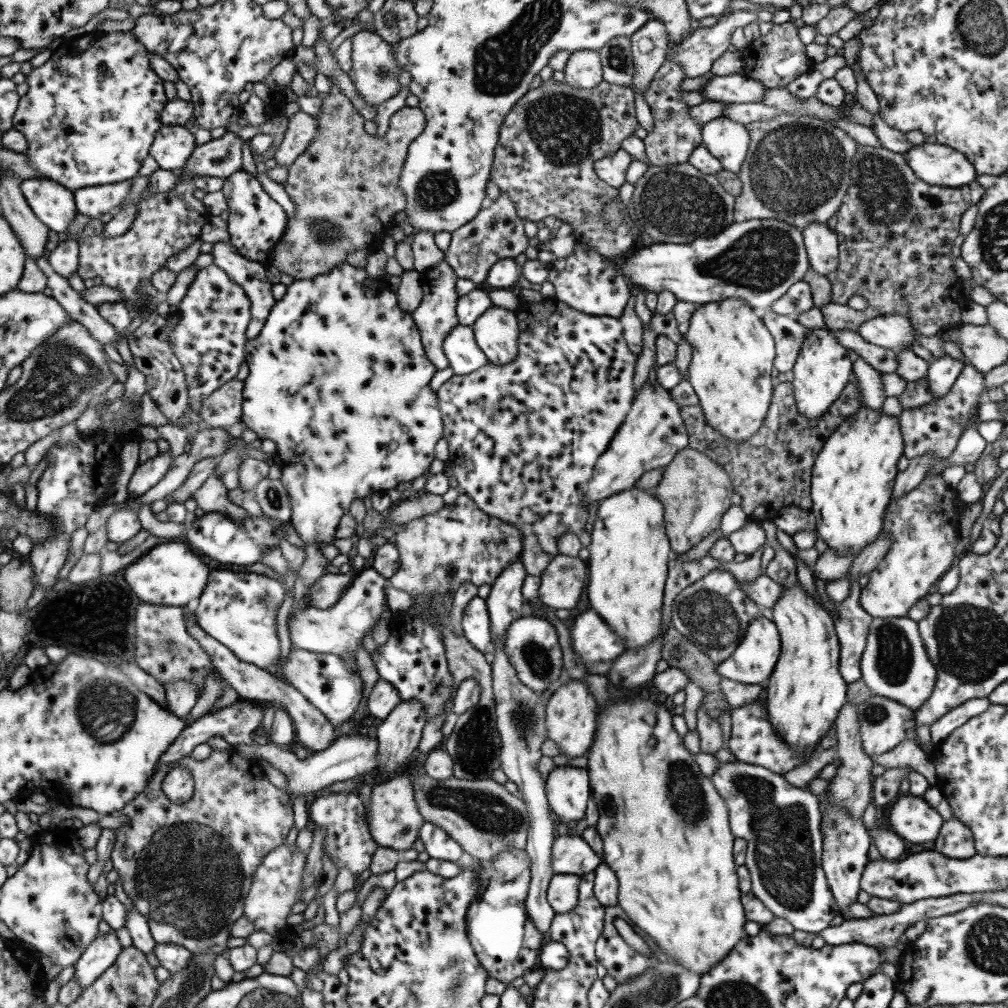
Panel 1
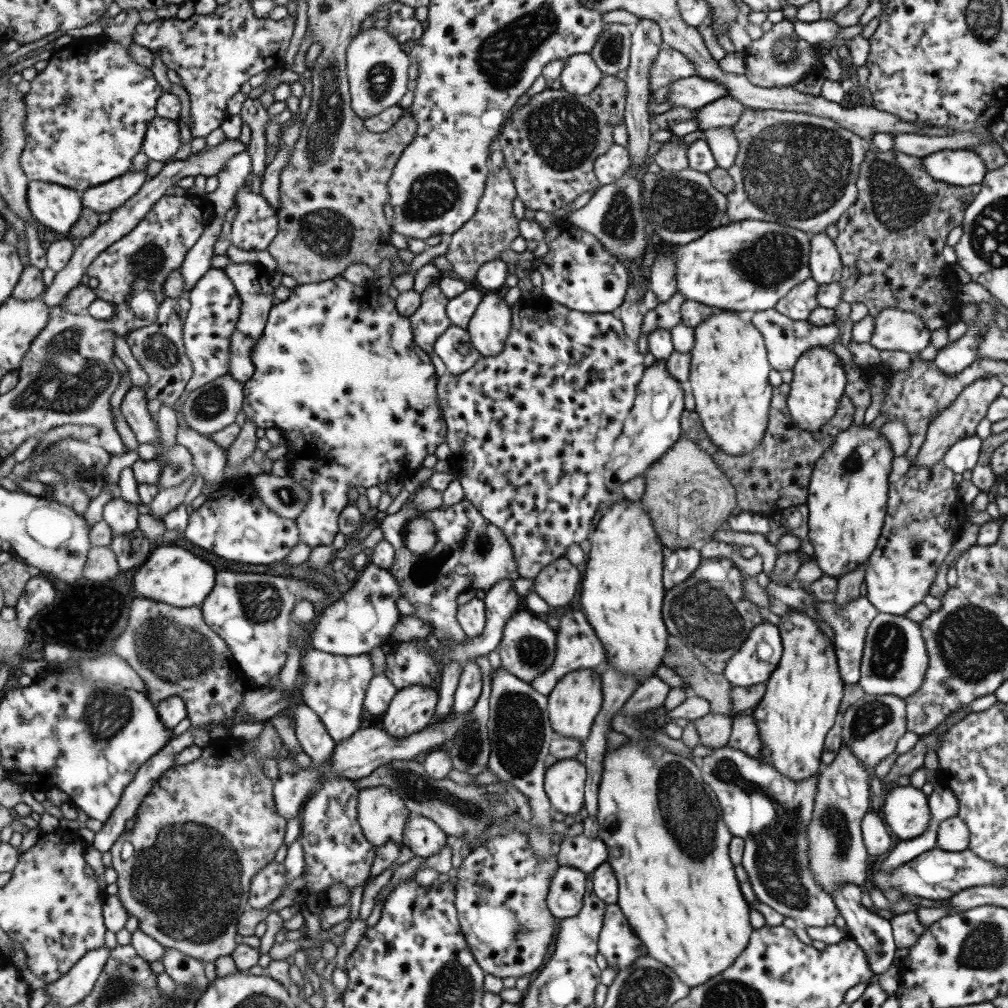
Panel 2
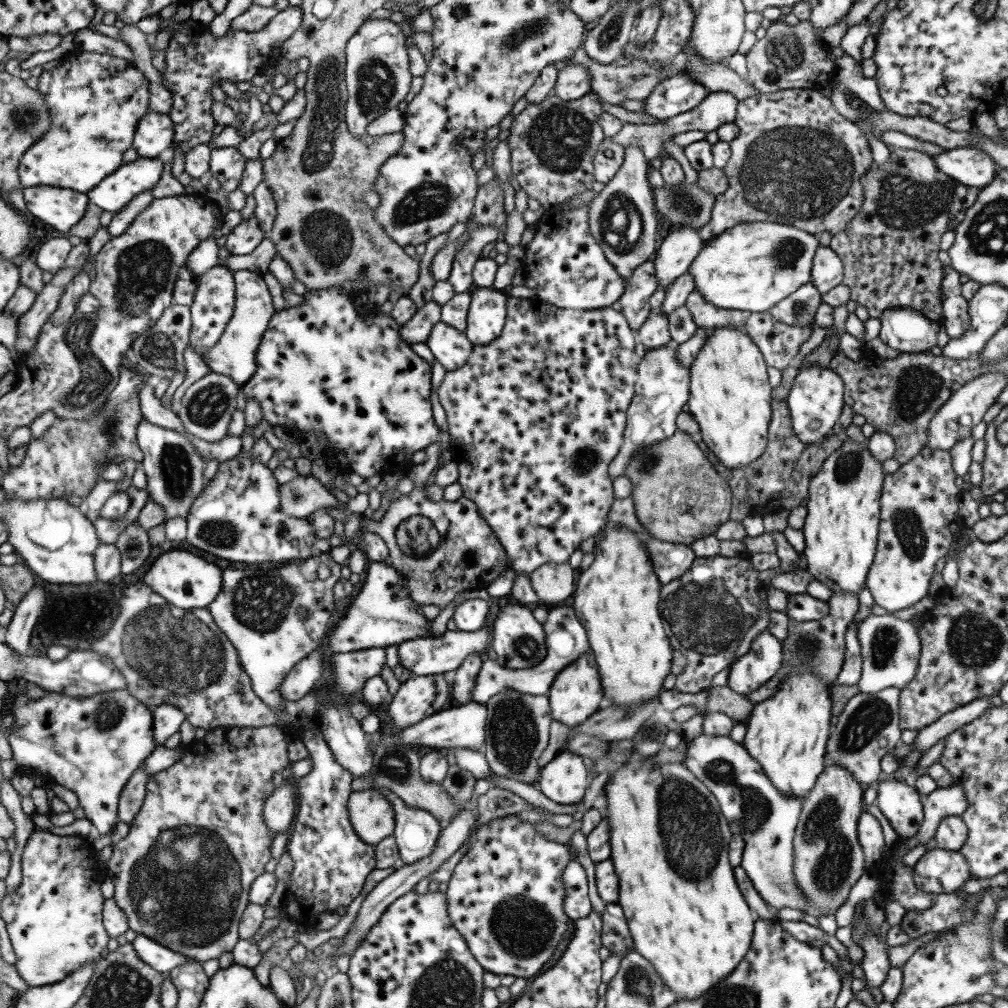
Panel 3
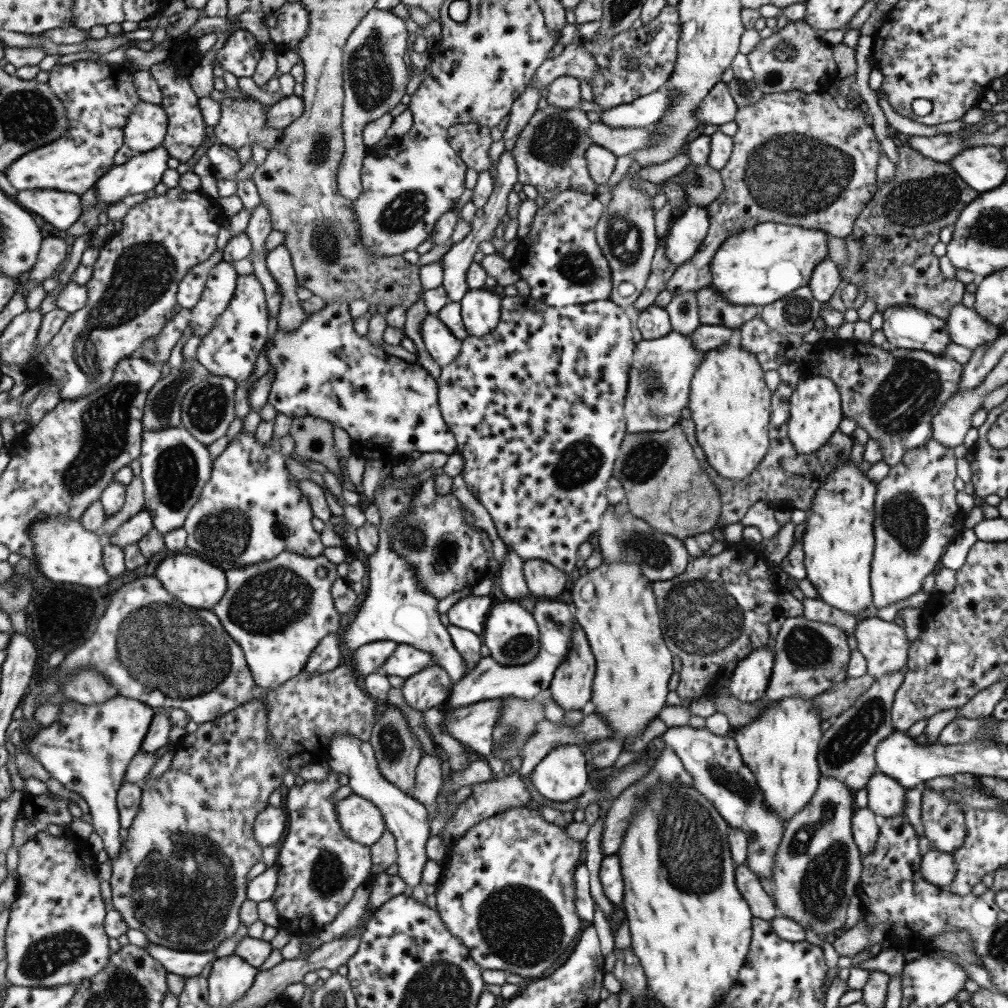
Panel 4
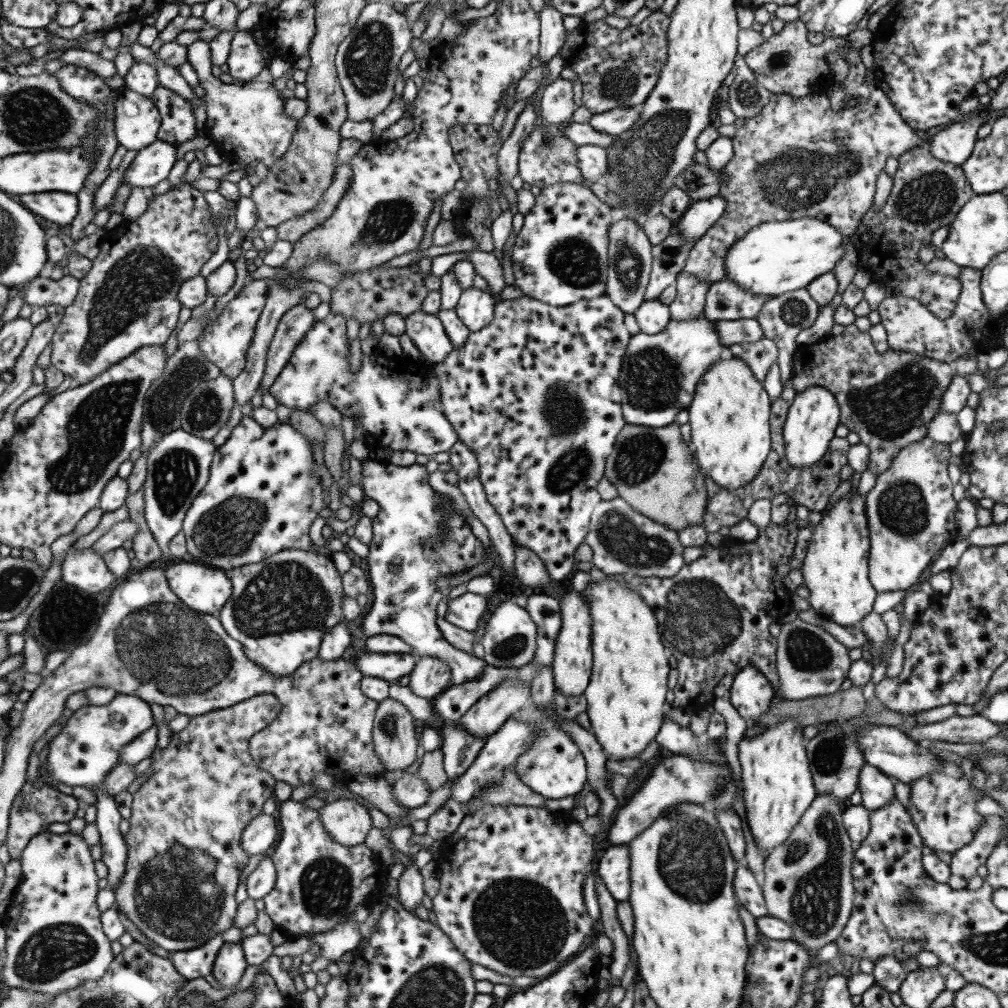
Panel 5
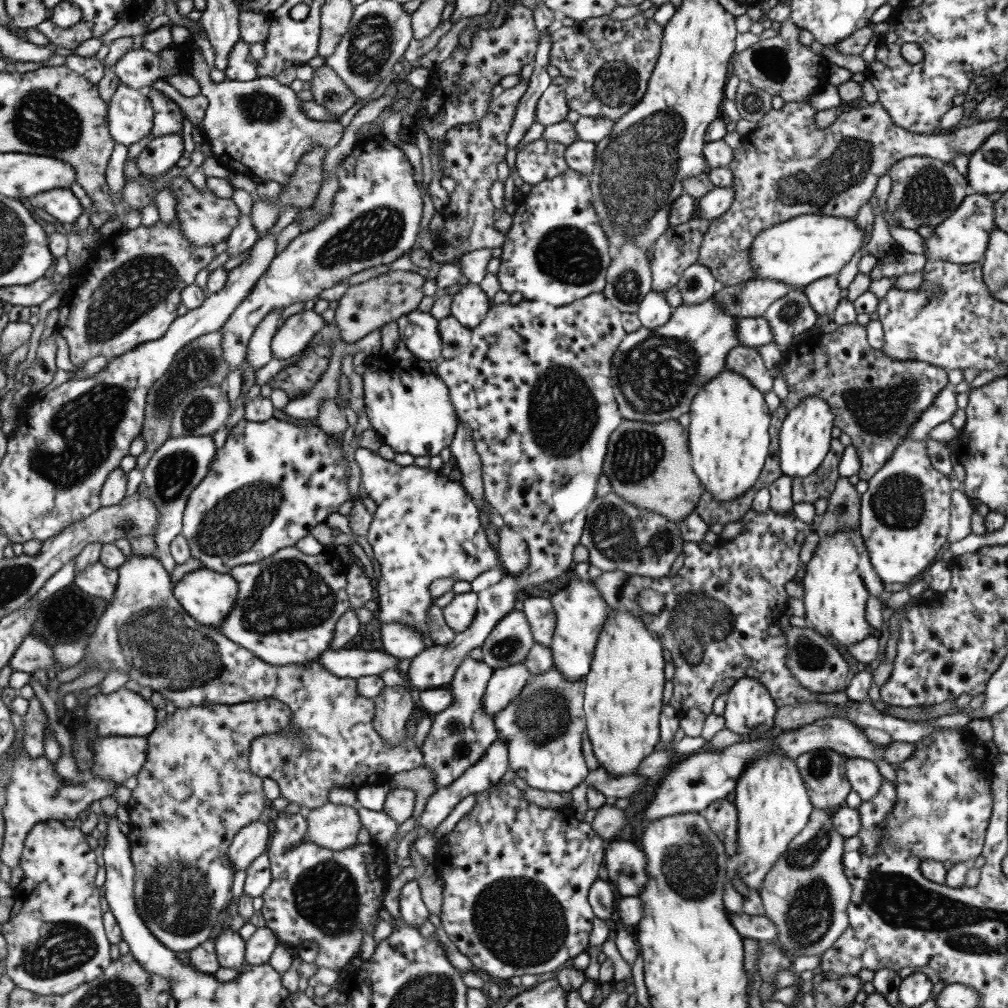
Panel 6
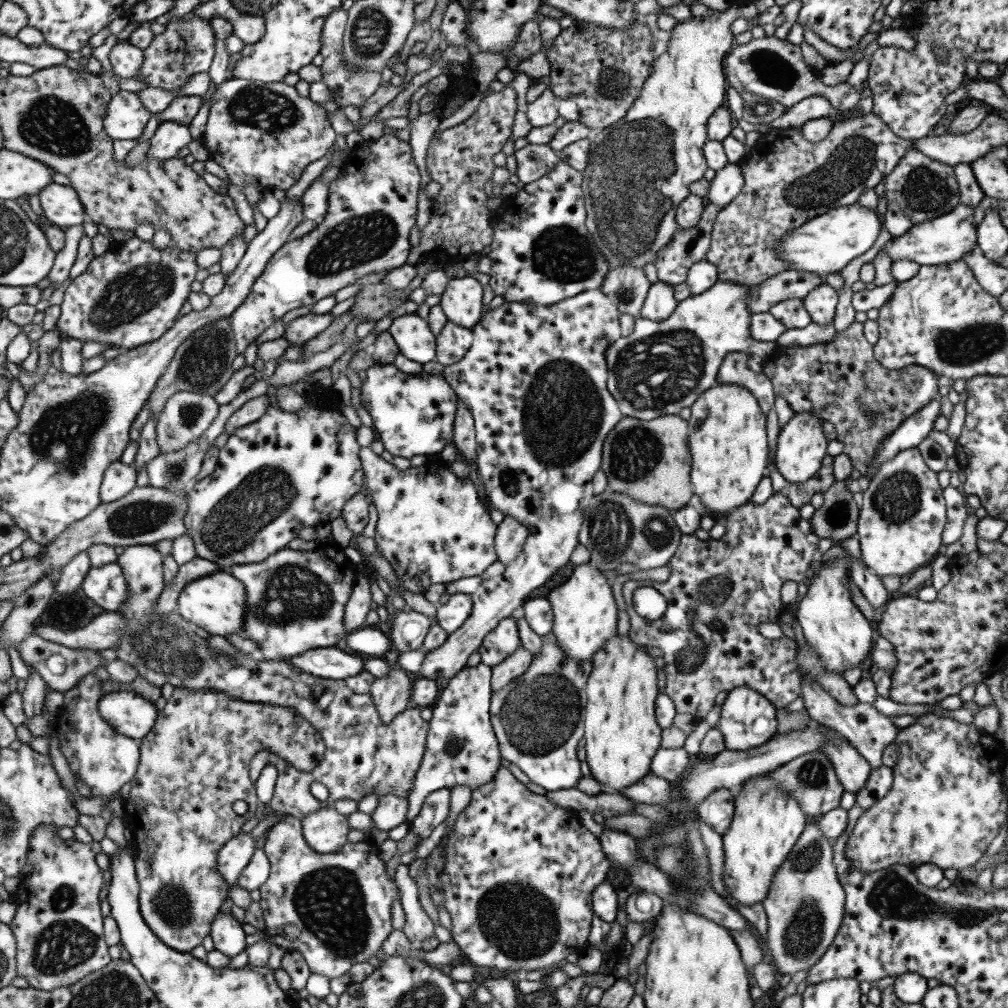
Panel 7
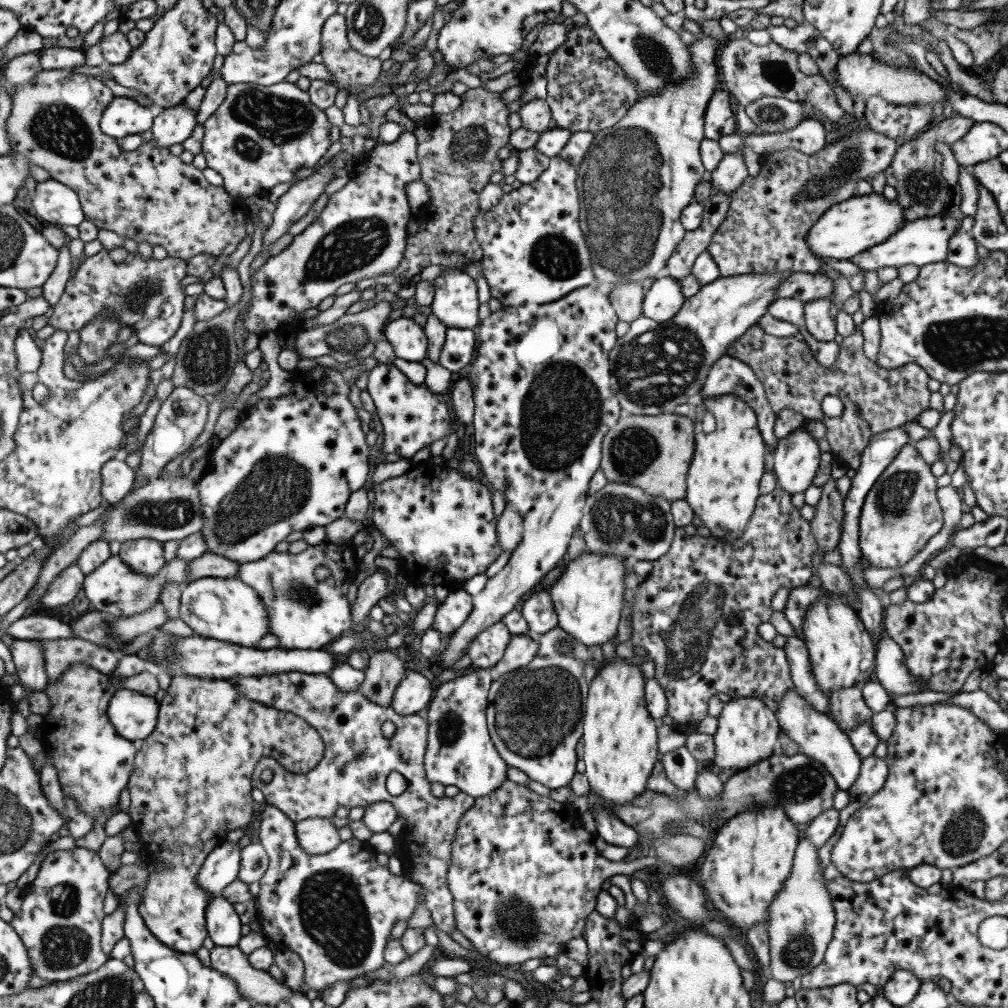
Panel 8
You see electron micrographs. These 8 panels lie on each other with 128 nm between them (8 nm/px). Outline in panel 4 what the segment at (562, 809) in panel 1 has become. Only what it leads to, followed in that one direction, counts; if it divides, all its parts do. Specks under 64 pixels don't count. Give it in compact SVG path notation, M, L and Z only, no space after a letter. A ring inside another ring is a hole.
M565 744L551 748L533 766L529 777L541 796L553 802L567 802L587 790L588 770L580 745Z

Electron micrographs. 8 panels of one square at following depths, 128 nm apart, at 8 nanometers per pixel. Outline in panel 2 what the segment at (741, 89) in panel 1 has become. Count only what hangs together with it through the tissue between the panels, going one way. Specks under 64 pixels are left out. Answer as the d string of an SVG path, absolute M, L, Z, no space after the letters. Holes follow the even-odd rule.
M695 75L671 82L665 101L673 104L671 108L685 107L699 110L723 96L729 97L729 91L725 89L723 83Z

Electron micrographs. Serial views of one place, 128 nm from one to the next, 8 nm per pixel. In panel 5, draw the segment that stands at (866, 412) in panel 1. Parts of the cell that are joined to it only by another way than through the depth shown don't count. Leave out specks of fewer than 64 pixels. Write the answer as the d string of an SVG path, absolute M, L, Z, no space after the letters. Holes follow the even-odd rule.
M853 489L843 498L827 504L811 532L800 567L802 584L809 591L809 607L817 616L845 627L860 626L861 619L872 611L876 598L868 580L869 534L865 510L864 496Z

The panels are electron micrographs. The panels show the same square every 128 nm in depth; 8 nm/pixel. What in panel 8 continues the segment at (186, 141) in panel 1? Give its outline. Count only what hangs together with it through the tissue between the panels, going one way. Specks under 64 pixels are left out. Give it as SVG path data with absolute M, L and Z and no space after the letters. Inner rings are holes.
M114 96L101 114L99 128L112 139L141 134L149 130L155 112L156 110L140 106L130 98Z

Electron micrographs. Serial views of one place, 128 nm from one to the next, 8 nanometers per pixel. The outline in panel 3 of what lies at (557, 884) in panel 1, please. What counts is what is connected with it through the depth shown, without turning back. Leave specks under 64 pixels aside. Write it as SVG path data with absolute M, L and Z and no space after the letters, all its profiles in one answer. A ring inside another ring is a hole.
M573 859L563 867L561 873L563 882L563 914L567 914L571 921L586 917L591 911L587 899L587 879L583 866Z

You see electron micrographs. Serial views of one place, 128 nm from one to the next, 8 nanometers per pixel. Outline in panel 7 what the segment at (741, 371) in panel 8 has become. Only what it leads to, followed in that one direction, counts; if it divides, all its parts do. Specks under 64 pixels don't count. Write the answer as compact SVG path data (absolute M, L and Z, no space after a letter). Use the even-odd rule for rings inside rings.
M727 353L719 365L715 383L733 383L749 390L757 399L759 410L763 411L765 418L769 407L774 407L775 393L771 381L761 371L757 358L749 353Z

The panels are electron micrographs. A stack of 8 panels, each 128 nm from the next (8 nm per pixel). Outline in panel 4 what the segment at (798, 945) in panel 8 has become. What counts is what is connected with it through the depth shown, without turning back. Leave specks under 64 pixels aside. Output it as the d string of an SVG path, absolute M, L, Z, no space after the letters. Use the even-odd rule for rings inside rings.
M819 777L819 782L811 800L799 812L784 823L783 836L775 852L775 862L771 866L771 901L783 917L802 926L803 931L811 929L820 938L824 933L842 929L845 922L845 909L851 895L856 894L861 874L861 856L851 834L851 816L854 805L854 792L839 779Z

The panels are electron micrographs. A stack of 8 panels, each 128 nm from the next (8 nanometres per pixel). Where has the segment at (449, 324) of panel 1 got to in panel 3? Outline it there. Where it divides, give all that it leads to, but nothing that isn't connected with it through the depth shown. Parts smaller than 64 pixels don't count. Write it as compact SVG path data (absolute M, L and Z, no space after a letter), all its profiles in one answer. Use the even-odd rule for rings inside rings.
M433 299L416 309L413 316L399 328L399 337L410 344L424 343L431 332L431 326L439 322L440 306Z

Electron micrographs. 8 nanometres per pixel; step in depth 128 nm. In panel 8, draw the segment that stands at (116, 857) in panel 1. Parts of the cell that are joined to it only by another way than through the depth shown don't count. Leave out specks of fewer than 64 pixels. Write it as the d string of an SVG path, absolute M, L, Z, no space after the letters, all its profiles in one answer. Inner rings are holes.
M185 674L179 676L171 675L170 684L164 690L163 698L158 702L158 708L155 729L149 736L142 740L139 750L134 754L132 771L126 784L126 789L130 796L130 803L127 808L130 818L129 825L137 838L137 845L142 847L141 851L147 854L150 862L153 862L153 864L165 864L165 868L159 871L152 871L147 876L147 883L145 884L145 888L143 888L141 899L138 901L137 912L143 919L145 927L151 931L151 935L156 940L159 940L160 944L170 947L180 954L195 955L195 951L202 946L203 940L207 938L205 910L207 904L209 904L209 901L213 897L211 894L205 893L203 888L197 885L195 876L197 876L199 868L201 868L201 864L203 864L203 860L205 860L207 854L216 846L226 841L225 836L227 836L227 832L231 832L231 830L235 830L235 828L243 828L249 820L251 820L254 800L251 798L250 793L252 789L250 778L255 763L261 757L269 757L275 759L287 772L304 775L309 772L309 770L315 768L317 762L321 760L321 756L323 756L323 741L321 741L317 735L316 730L313 730L312 727L307 725L299 716L243 698L243 696L237 692L233 682L227 679L200 679Z

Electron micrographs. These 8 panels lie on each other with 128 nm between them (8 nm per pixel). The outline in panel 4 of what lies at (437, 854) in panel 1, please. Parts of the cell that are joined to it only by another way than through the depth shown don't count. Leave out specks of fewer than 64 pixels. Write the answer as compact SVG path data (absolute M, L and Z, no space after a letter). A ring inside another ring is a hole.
M335 734L334 737L331 737L329 749L327 749L326 763L331 771L347 777L351 793L367 799L379 809L386 830L394 836L397 875L407 883L407 893L409 893L415 885L421 884L421 868L428 859L425 855L425 842L429 838L430 822L427 821L426 806L383 778L376 765L375 755L369 741L363 741L347 734Z

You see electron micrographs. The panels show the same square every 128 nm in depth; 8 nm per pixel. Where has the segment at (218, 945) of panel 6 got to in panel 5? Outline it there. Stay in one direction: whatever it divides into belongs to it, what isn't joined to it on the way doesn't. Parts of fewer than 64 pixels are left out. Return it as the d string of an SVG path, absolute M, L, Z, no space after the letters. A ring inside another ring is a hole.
M239 943L223 944L215 956L210 974L219 982L221 989L234 988L247 966Z

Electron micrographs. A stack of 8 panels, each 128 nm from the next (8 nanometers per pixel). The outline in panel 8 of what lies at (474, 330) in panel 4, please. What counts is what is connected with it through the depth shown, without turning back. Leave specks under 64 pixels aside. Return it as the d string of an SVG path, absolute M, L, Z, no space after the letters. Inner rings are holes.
M447 268L431 280L433 298L430 312L445 326L474 330L477 319L475 281L464 270Z

